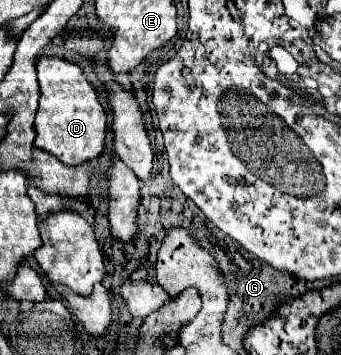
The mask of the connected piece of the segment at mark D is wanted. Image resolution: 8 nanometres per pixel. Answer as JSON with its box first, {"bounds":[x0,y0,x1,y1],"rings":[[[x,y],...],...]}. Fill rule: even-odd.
{"bounds":[35,55,107,165],"rings":[[[43,55],[37,61],[37,79],[39,79],[39,109],[35,115],[35,147],[41,151],[47,151],[51,155],[55,155],[61,163],[65,165],[81,165],[89,159],[95,159],[101,155],[103,151],[103,143],[105,143],[105,133],[107,133],[107,113],[101,107],[95,89],[87,83],[81,67],[77,67],[75,63],[69,63],[65,59],[59,57],[47,57]]]}

